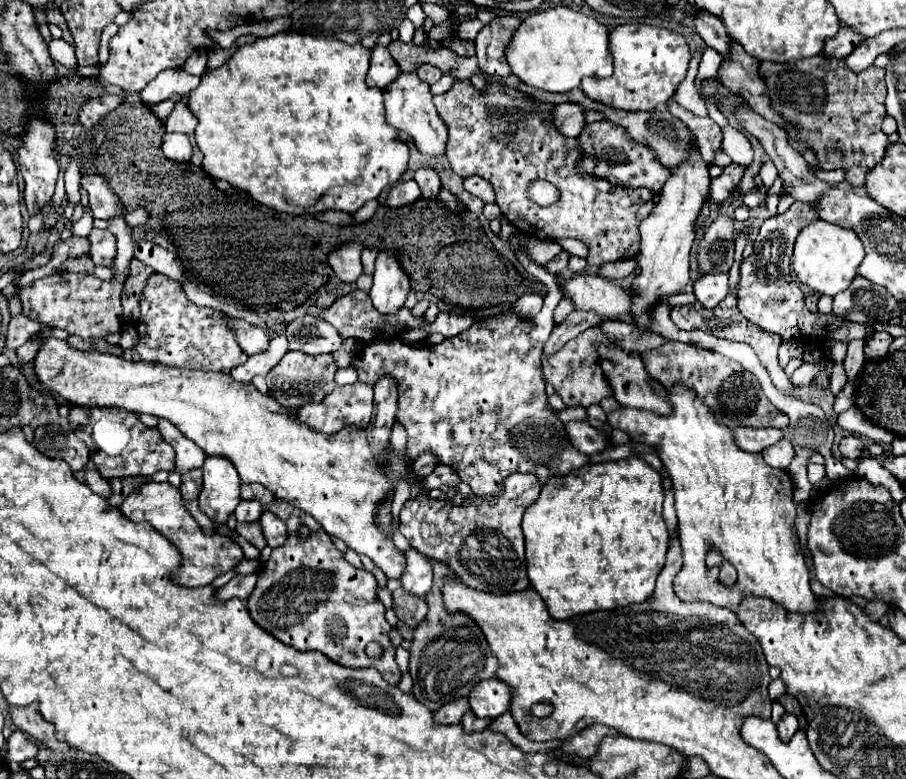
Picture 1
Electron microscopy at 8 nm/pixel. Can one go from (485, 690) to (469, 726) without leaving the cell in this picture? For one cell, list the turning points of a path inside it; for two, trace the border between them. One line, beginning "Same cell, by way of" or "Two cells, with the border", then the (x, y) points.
Two cells, with the border (469, 710), (472, 710), (478, 717), (485, 718), (485, 720), (493, 720)

